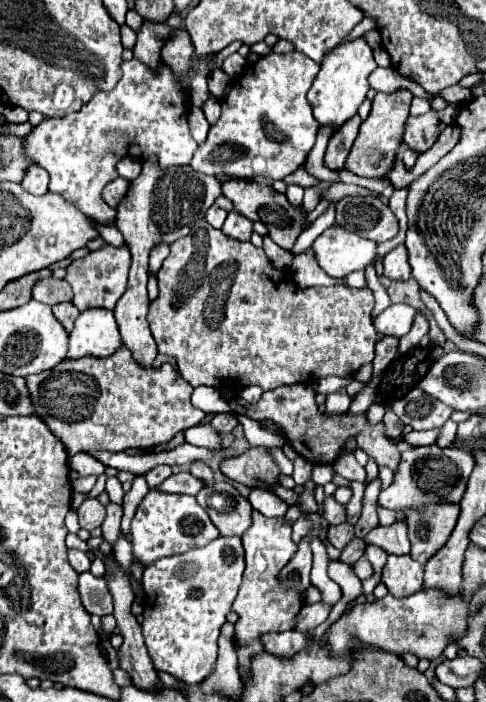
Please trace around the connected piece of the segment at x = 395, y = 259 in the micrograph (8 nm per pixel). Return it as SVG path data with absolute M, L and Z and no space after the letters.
M405 244L395 246L385 258L383 258L383 268L385 276L391 280L409 280L411 276L411 266L407 262L407 250Z

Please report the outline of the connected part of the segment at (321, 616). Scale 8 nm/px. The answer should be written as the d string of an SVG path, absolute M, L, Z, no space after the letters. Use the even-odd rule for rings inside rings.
M317 602L317 604L305 604L299 612L297 618L297 630L301 632L311 632L315 630L319 624L323 624L329 618L333 606L325 604L325 602Z

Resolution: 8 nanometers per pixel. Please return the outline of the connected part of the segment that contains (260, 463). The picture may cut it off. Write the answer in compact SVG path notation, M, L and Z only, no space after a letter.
M249 448L247 452L225 458L221 462L221 472L229 478L235 480L247 488L259 488L259 484L265 484L265 490L273 492L273 486L279 484L281 470L267 452L267 448Z

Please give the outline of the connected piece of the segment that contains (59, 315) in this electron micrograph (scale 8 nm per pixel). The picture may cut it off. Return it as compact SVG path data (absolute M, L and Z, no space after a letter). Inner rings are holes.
M63 302L53 306L53 316L63 324L63 328L69 332L79 316L79 310L75 310L75 306L71 306L71 302Z

